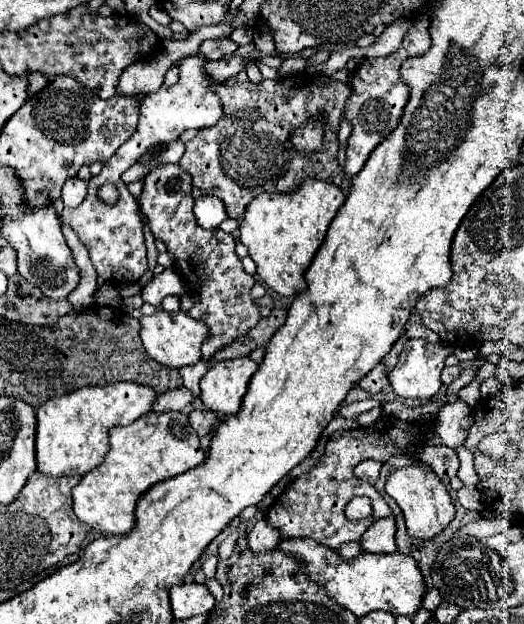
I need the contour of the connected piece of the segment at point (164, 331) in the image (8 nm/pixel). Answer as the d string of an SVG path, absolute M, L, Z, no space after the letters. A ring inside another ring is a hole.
M158 310L152 316L142 316L142 330L140 330L140 338L142 344L148 352L148 356L152 360L156 360L162 366L168 368L182 368L182 366L190 366L202 360L202 344L208 340L210 330L206 330L206 326L200 320L194 320L192 316L188 316L186 312L178 310L178 312L164 312Z

